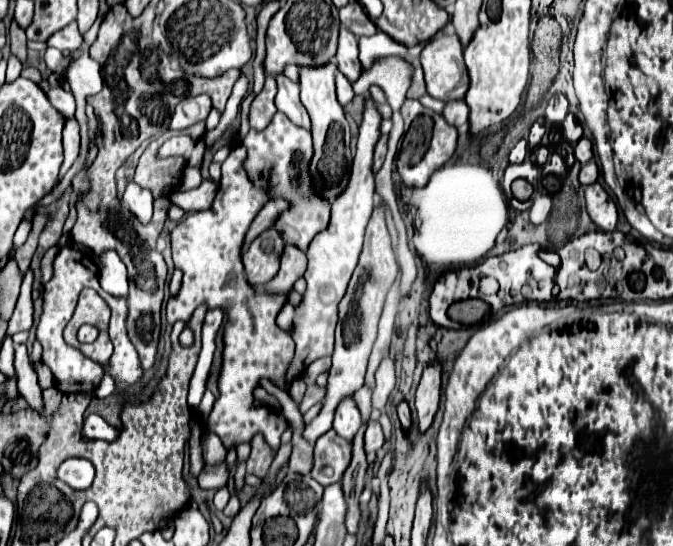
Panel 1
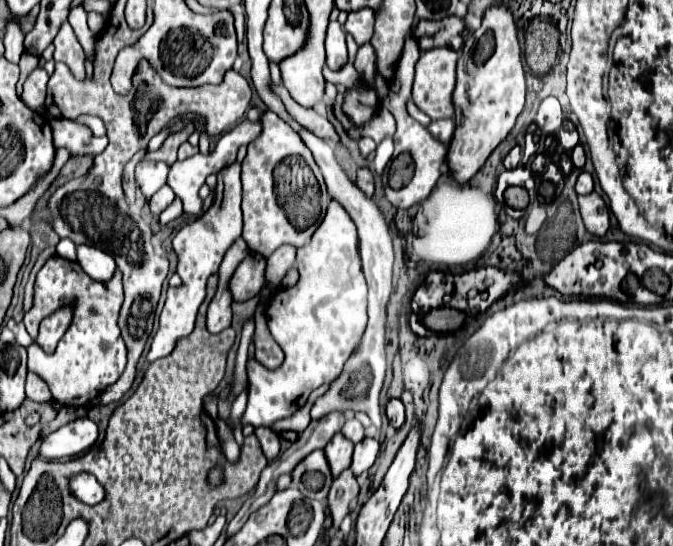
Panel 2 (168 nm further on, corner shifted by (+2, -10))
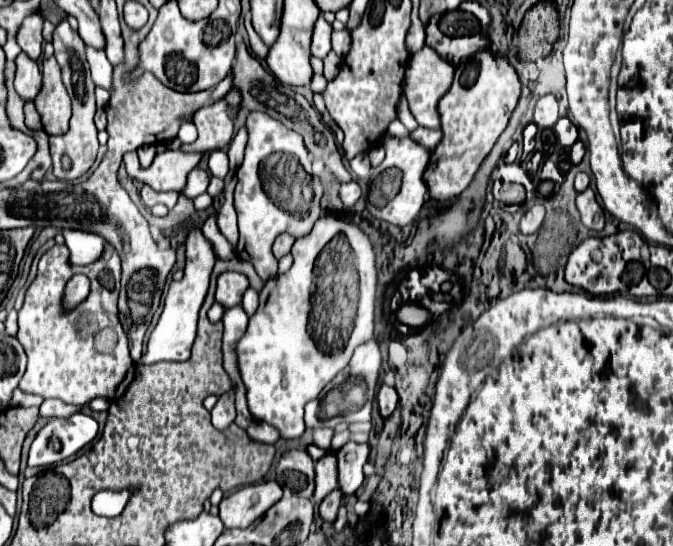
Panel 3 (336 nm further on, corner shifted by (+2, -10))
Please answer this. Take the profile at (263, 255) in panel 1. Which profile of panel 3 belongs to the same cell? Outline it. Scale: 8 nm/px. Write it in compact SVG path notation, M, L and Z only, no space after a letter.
M221 273L217 279L217 293L215 301L223 307L235 307L241 303L245 289L249 287L249 281L241 273Z

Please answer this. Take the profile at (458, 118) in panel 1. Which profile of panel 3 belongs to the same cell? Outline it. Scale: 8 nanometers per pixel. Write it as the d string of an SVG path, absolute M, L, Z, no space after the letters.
M417 127L417 129L411 133L411 139L413 139L415 143L419 143L421 147L427 147L429 151L433 151L433 149L439 145L441 131L433 131L433 129L423 129L423 127Z

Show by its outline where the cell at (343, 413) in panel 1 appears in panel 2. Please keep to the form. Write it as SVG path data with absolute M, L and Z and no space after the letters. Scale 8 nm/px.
M335 433L335 437L327 443L325 455L333 477L337 477L345 467L351 465L351 451L353 451L353 443L341 433Z

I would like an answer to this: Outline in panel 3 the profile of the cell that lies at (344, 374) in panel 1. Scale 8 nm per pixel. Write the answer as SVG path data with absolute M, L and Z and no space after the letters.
M315 429L315 431L313 431L315 445L319 445L321 449L329 449L331 437L333 437L333 429Z

